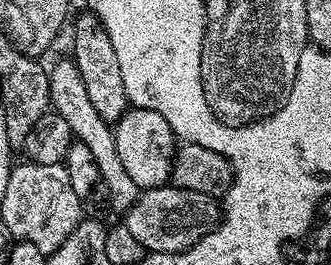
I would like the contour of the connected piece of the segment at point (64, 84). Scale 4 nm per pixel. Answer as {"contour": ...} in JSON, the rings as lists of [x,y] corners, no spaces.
{"contour":[[[74,59],[59,60],[55,65],[50,65],[47,77],[49,78],[49,94],[51,95],[51,108],[54,112],[65,118],[69,124],[69,130],[75,140],[85,142],[86,148],[93,154],[93,159],[97,161],[97,170],[102,187],[107,187],[107,192],[115,196],[111,200],[113,207],[119,214],[126,213],[127,209],[135,203],[137,189],[133,178],[129,178],[125,166],[121,162],[121,157],[117,154],[117,142],[112,125],[106,124],[97,114],[97,109],[93,107],[93,102],[89,102],[89,94],[85,90],[85,82],[81,82],[81,74],[77,70]]]}

